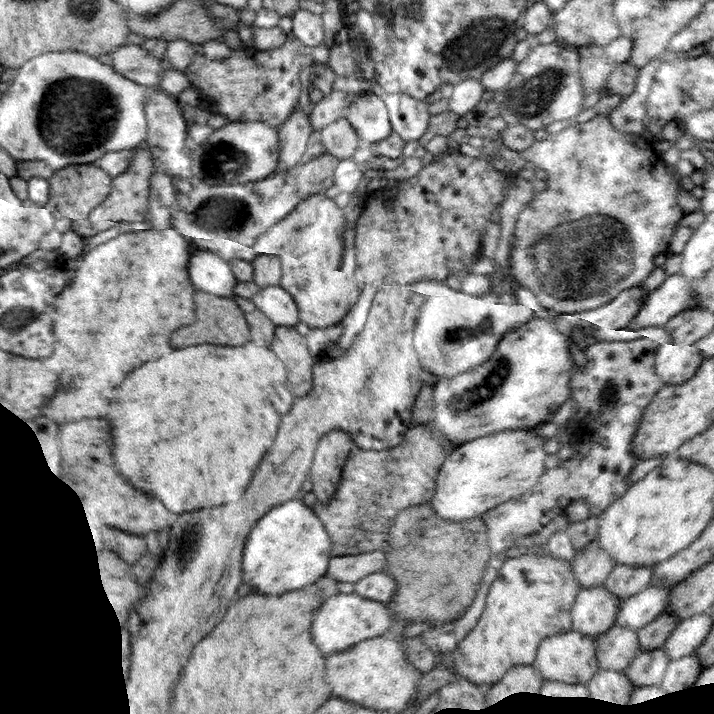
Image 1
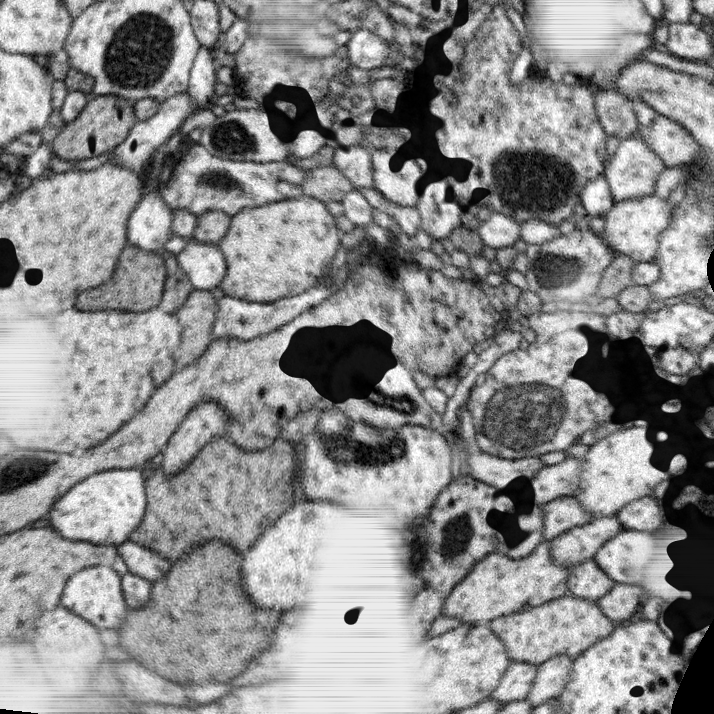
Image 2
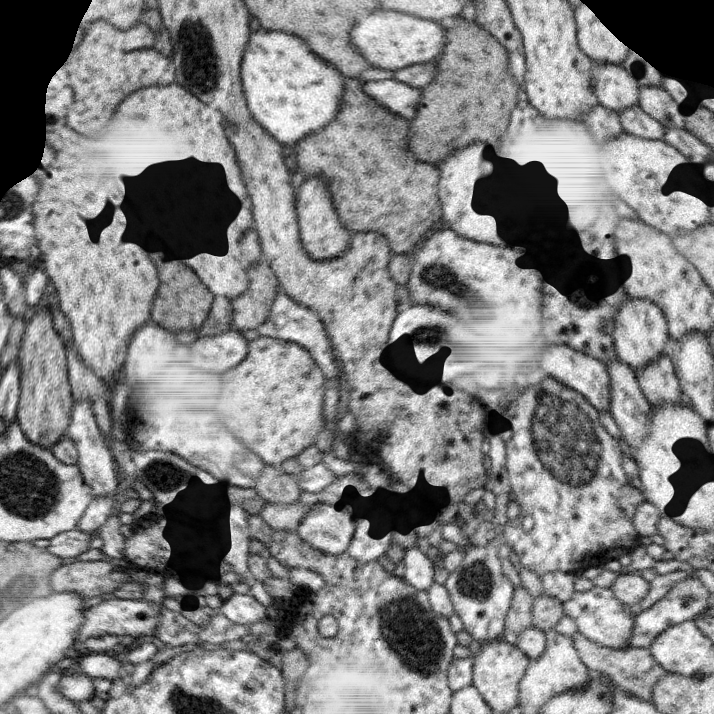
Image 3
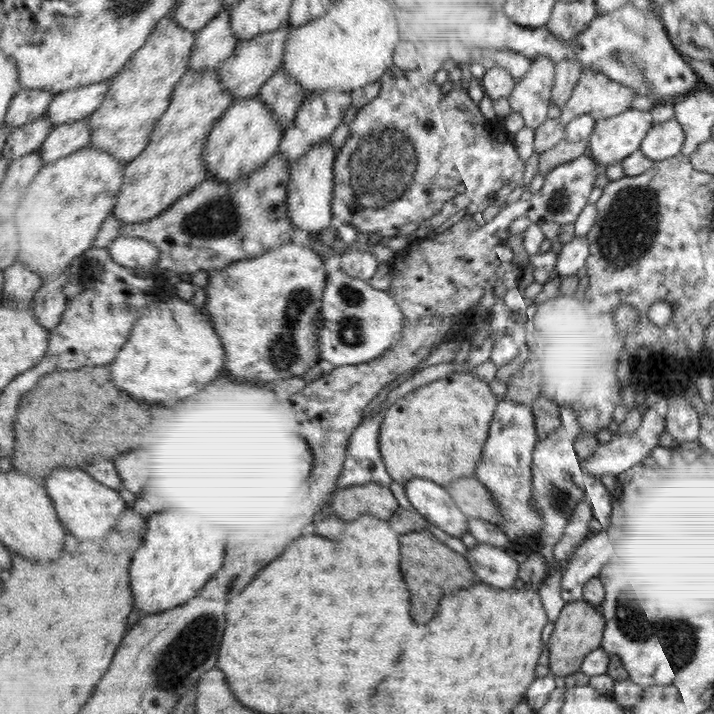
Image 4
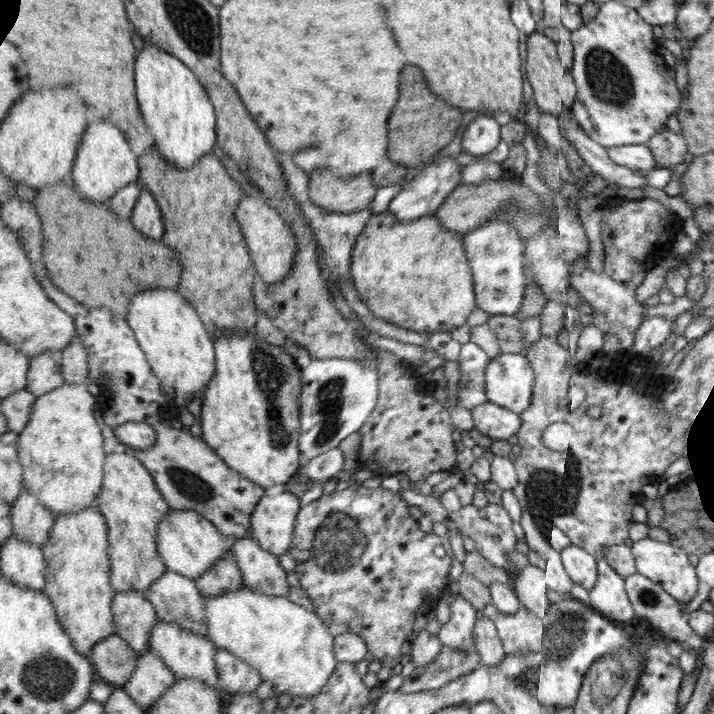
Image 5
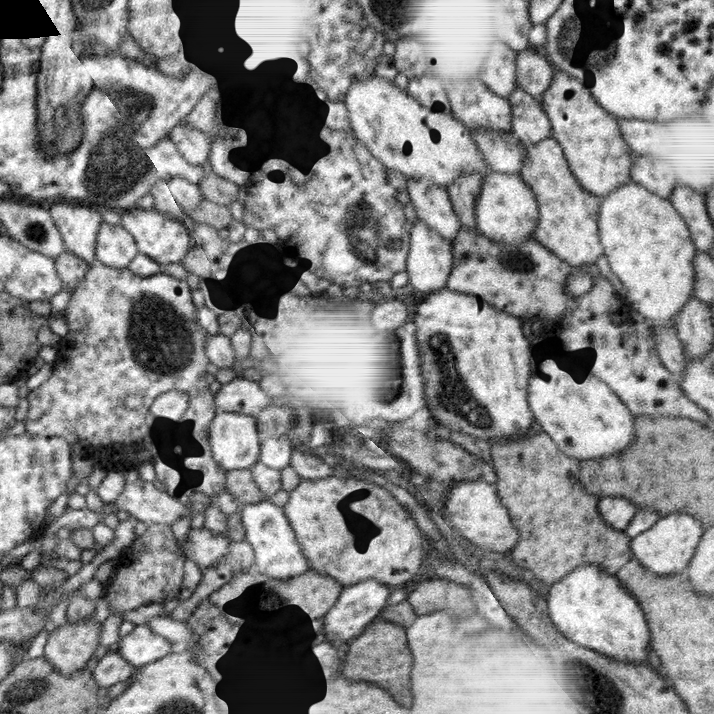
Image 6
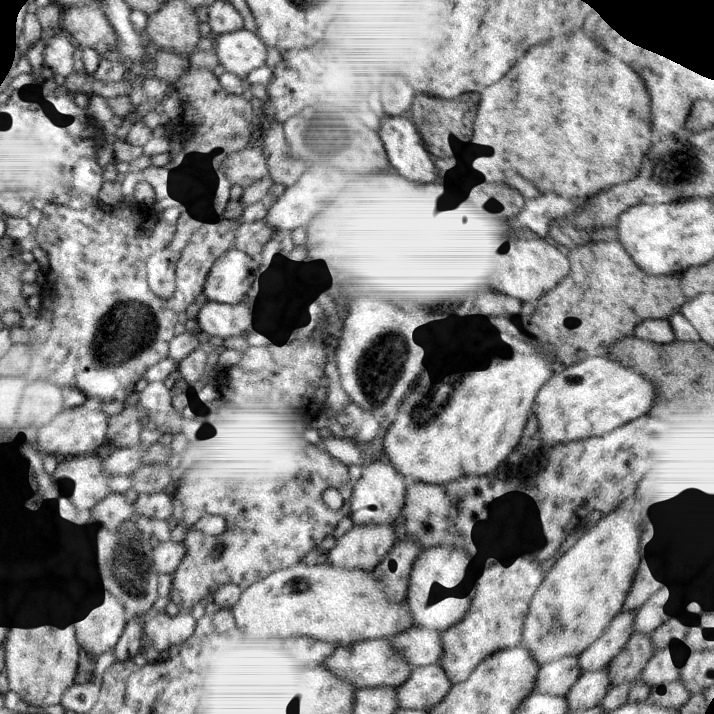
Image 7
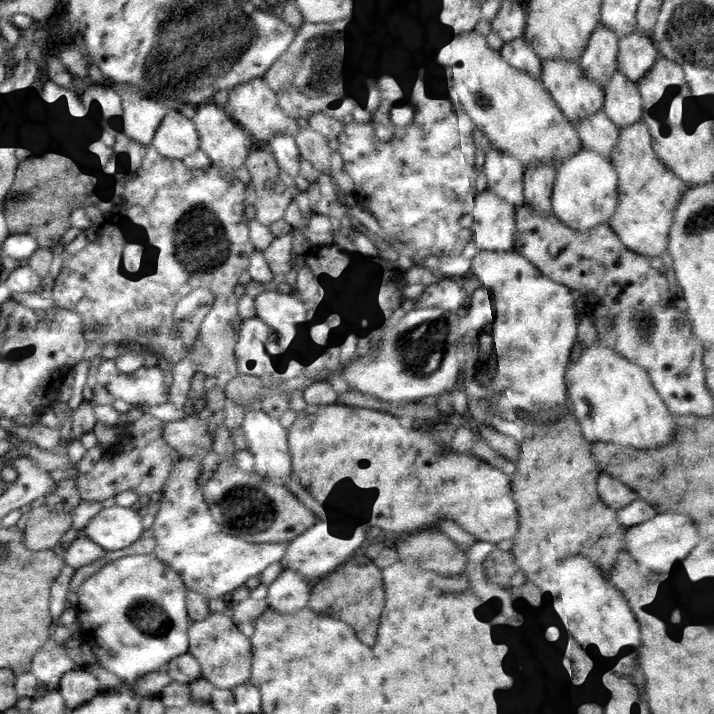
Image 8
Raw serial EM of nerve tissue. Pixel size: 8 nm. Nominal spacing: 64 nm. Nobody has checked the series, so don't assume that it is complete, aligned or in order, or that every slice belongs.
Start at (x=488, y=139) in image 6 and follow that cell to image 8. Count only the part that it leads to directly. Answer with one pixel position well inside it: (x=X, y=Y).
(x=600, y=134)

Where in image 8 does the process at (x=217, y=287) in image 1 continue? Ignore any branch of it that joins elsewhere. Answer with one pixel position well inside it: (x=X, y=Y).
(x=291, y=593)

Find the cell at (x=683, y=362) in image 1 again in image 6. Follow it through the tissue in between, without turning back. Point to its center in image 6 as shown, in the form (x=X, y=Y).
(x=506, y=212)

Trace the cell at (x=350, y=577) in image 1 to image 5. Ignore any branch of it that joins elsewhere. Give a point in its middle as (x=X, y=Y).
(x=147, y=216)

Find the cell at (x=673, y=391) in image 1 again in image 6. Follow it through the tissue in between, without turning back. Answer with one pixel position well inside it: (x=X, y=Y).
(x=568, y=216)

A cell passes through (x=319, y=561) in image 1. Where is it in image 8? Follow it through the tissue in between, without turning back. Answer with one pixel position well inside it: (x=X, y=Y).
(x=574, y=591)

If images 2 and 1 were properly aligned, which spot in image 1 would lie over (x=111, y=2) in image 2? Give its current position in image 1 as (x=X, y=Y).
(x=16, y=88)

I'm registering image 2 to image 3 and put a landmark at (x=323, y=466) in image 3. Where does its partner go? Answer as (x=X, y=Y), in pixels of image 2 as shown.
(x=358, y=223)

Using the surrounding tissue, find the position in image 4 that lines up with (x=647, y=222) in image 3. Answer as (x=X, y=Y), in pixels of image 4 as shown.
(x=119, y=191)

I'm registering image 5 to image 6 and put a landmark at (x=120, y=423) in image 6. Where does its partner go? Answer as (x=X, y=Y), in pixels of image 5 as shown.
(x=612, y=403)

